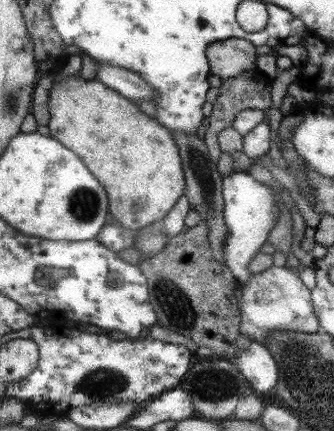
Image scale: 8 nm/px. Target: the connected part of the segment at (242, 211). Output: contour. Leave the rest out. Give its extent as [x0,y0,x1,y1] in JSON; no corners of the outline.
[223,171,280,287]

